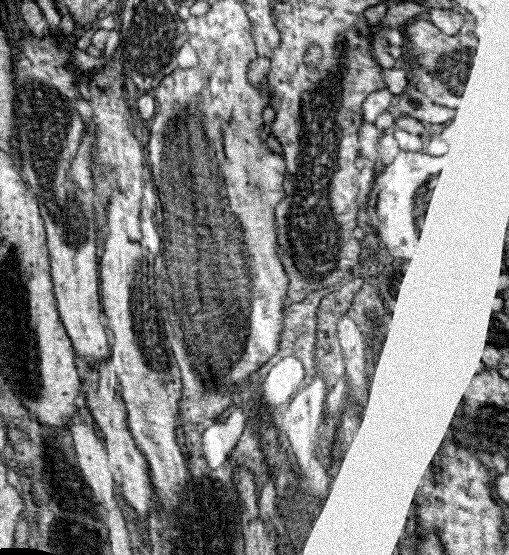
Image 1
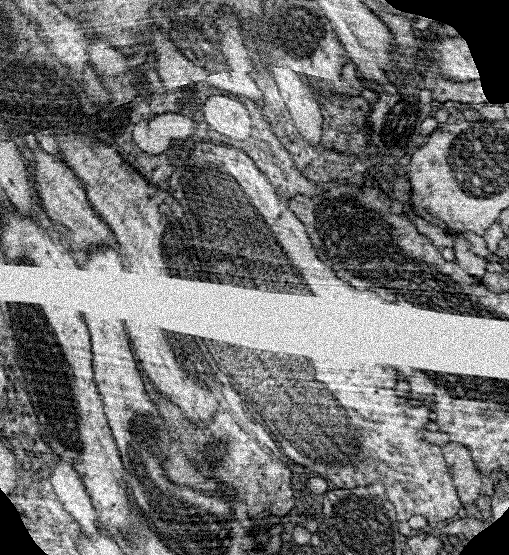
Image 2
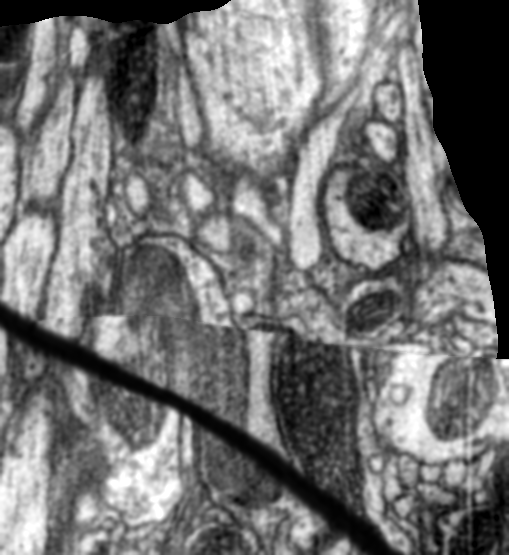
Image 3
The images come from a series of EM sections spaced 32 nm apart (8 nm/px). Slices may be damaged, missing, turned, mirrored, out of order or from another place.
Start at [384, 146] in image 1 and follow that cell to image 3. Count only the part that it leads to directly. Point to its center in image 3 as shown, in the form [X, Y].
[410, 468]

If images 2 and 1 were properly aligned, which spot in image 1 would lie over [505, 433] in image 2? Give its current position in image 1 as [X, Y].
[316, 27]

